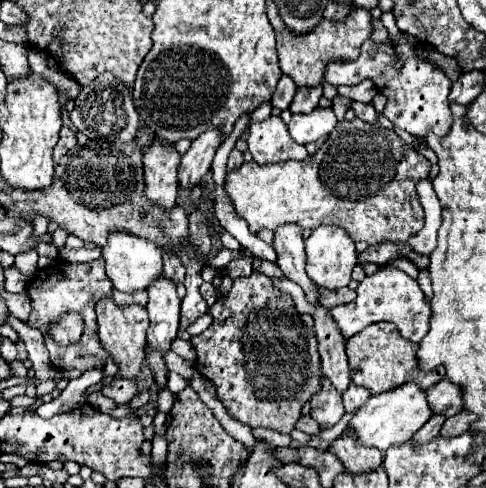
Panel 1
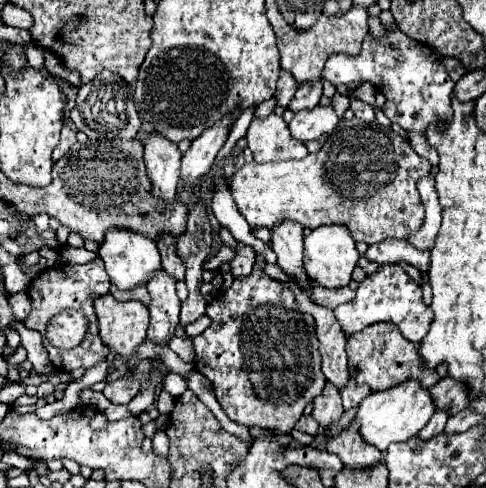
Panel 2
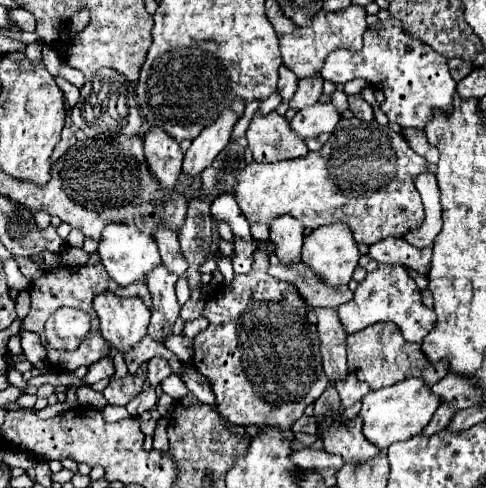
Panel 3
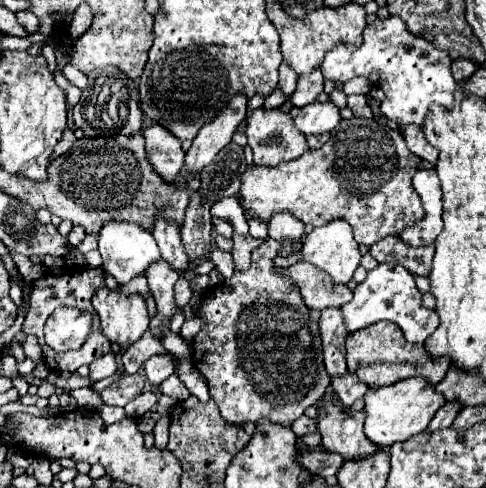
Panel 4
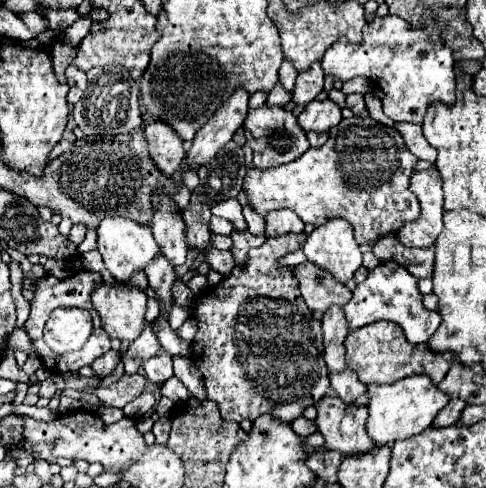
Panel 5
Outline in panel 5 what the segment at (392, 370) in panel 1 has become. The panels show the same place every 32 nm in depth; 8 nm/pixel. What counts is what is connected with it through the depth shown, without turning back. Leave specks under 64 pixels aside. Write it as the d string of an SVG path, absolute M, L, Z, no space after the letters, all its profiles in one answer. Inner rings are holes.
M376 322L346 336L346 364L364 384L394 384L414 374L426 374L434 384L440 384L448 372L448 352L444 356L432 356L432 352L420 344L408 344L400 326L392 322Z

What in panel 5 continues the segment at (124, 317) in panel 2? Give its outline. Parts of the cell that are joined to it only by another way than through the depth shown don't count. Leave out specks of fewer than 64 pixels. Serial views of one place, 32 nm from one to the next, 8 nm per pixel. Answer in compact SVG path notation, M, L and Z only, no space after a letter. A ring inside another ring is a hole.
M116 282L114 286L102 284L92 292L92 304L100 314L102 328L110 338L120 342L134 342L146 322L146 294Z

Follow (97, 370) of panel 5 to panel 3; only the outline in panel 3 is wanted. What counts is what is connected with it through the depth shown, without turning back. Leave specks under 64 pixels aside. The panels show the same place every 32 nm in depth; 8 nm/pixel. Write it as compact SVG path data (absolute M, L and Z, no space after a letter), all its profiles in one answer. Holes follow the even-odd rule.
M104 358L96 364L92 364L92 368L88 368L88 374L82 378L86 386L92 386L94 382L100 382L105 378L110 378L115 372L115 367L112 366L112 360L110 358Z

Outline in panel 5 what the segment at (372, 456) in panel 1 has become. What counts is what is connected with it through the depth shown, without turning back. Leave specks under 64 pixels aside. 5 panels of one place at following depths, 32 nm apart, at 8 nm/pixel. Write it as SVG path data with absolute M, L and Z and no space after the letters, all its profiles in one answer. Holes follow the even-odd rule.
M324 396L316 408L316 426L324 436L324 446L328 450L338 450L344 456L354 456L370 452L376 446L364 432L368 416L366 406L354 408L346 406L338 396Z

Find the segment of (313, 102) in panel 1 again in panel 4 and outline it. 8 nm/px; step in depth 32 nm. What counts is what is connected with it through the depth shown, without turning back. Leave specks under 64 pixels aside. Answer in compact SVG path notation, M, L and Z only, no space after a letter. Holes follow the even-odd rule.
M320 70L312 72L312 76L300 76L298 78L298 88L292 94L292 98L290 98L292 106L302 108L306 104L316 102L318 96L320 96L320 92L322 92L322 84L324 84L324 78L322 78Z

